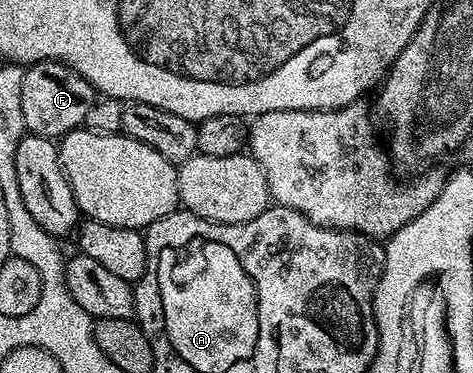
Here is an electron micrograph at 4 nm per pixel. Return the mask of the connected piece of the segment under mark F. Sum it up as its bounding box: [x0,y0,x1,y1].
[22,61,98,139]

